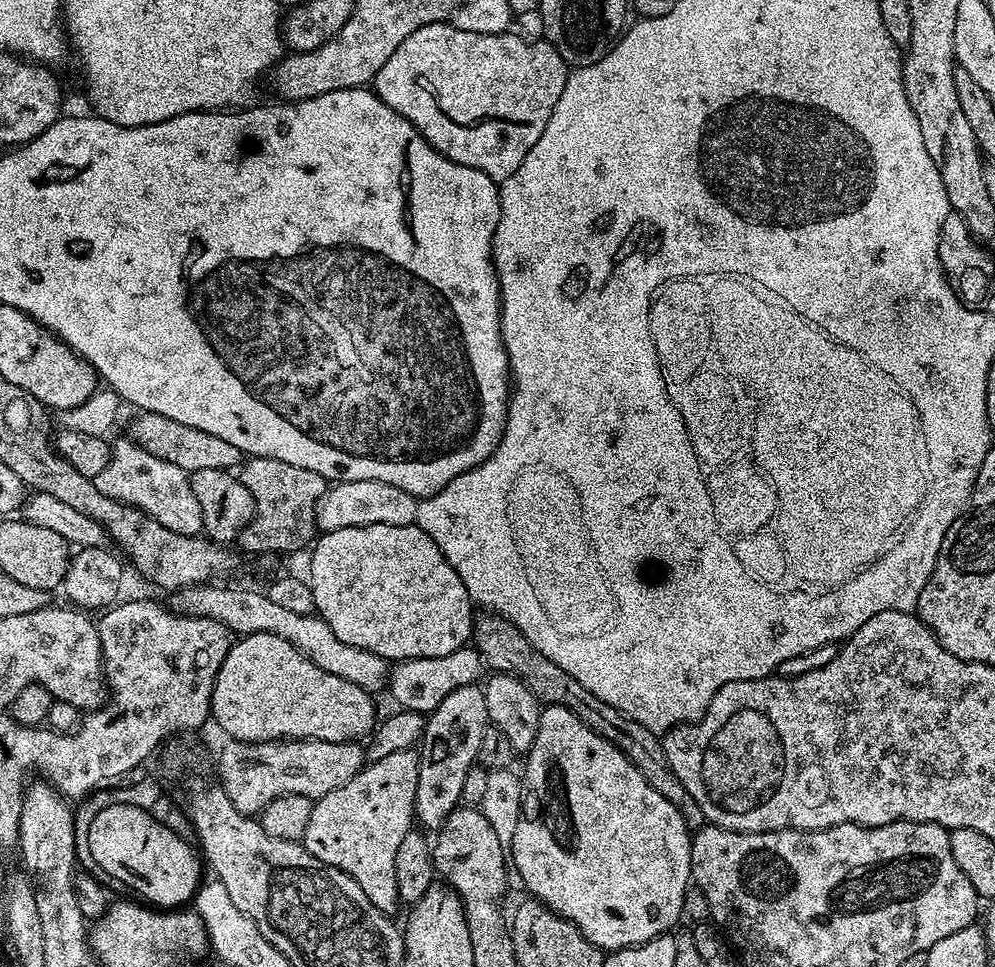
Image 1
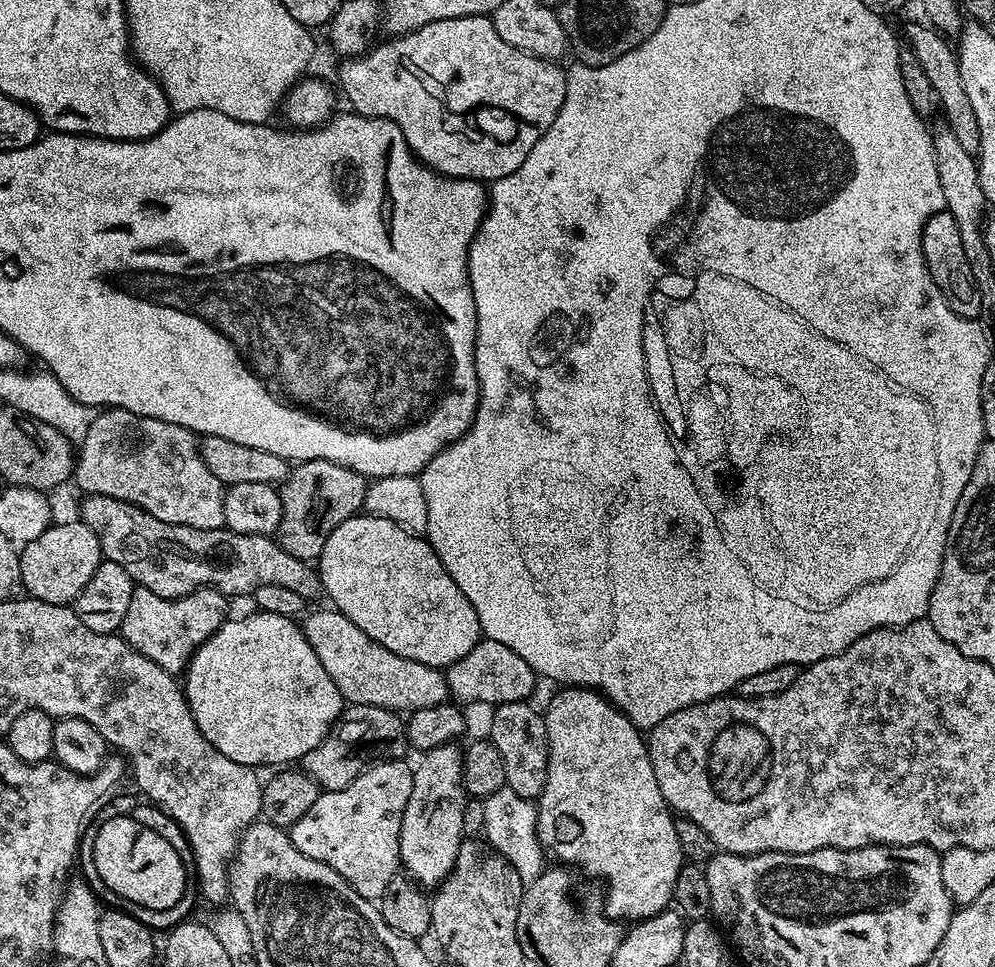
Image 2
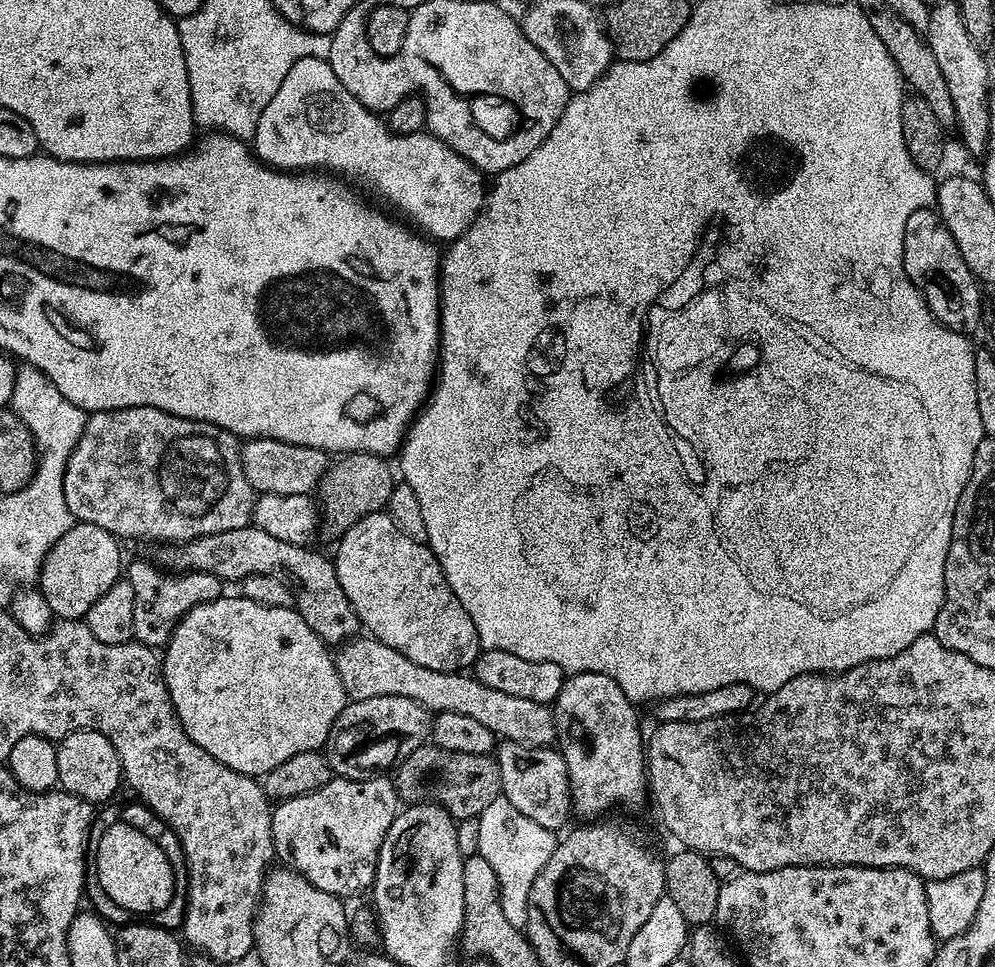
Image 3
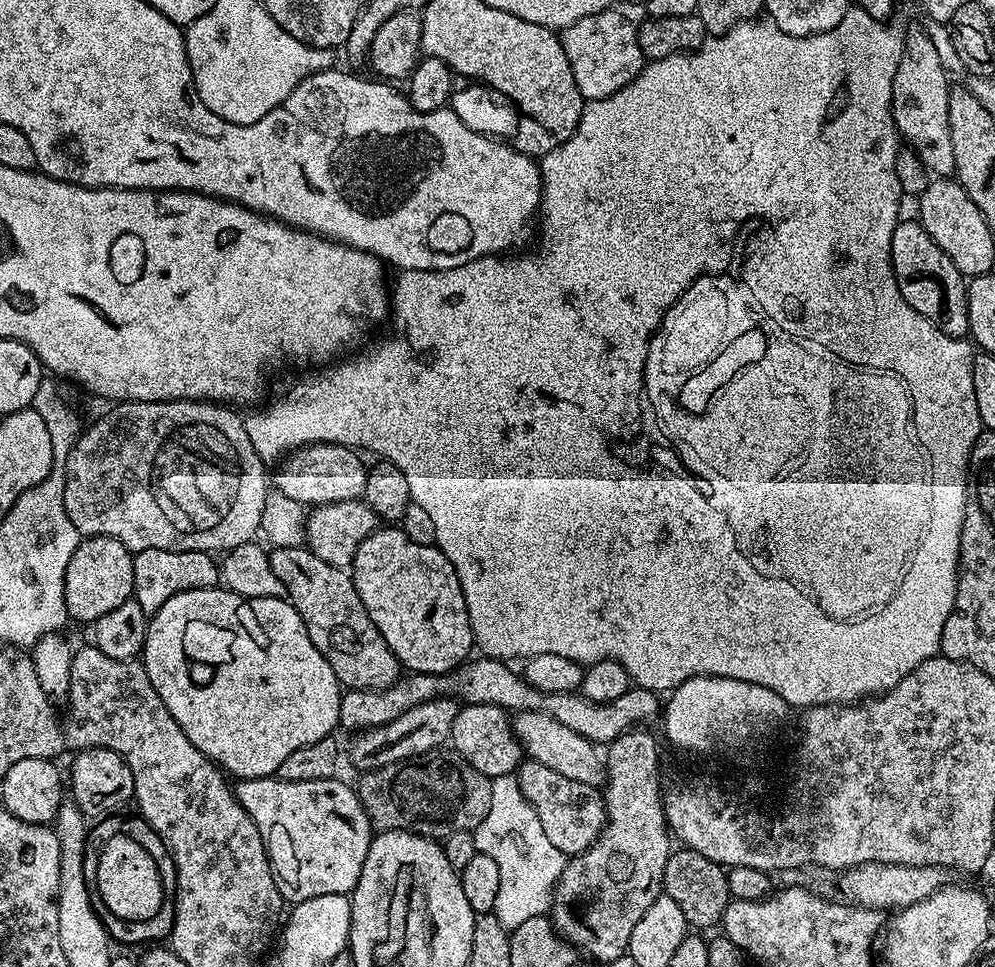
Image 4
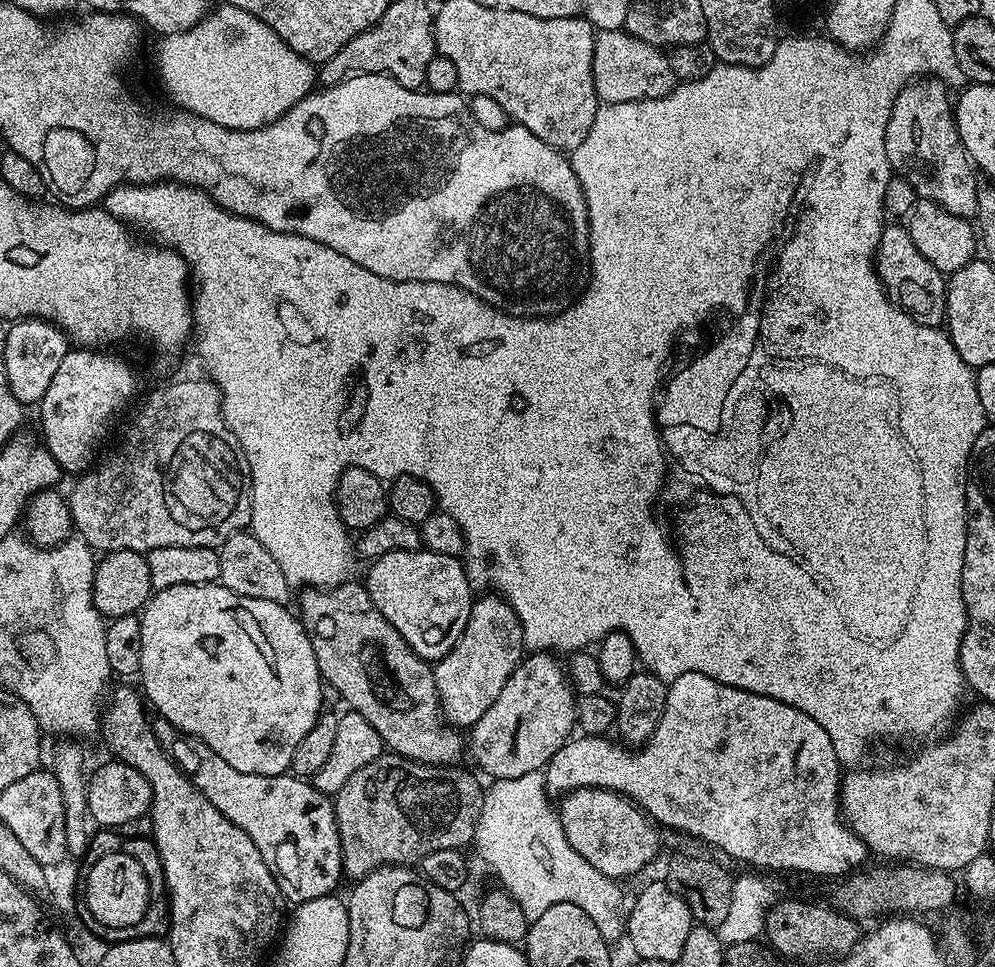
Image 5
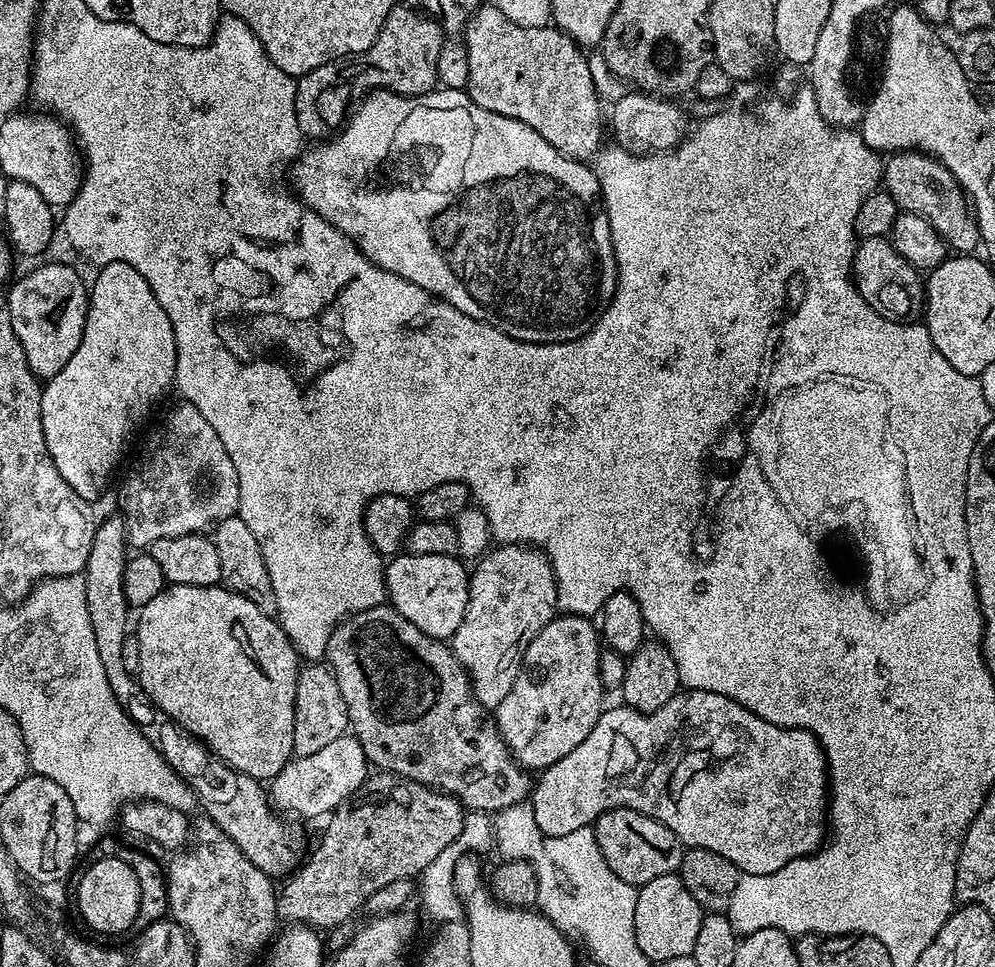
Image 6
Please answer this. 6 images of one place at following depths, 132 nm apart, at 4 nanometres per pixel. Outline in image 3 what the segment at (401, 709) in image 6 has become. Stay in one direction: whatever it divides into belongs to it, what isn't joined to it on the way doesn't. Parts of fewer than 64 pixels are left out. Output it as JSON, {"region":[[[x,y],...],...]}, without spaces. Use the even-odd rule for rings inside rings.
{"region":[[[249,526],[183,542],[164,542],[157,548],[160,549],[154,555],[155,563],[174,573],[205,572],[225,582],[239,582],[250,574],[279,576],[290,590],[292,603],[306,626],[329,646],[339,646],[353,639],[359,633],[356,631],[361,631],[356,611],[342,590],[342,582],[338,582],[335,563],[320,552],[311,552],[311,547],[282,542],[282,538],[266,534],[266,530]]]}

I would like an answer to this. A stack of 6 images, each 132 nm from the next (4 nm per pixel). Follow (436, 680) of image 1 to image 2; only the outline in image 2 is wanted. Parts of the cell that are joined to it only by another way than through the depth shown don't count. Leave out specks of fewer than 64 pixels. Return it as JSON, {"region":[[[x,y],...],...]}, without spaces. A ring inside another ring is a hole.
{"region":[[[483,638],[474,646],[474,650],[470,650],[470,654],[466,654],[466,658],[454,662],[447,668],[446,679],[449,697],[461,705],[488,704],[487,706],[495,706],[506,702],[528,700],[538,683],[535,670],[526,666],[526,661],[518,658],[518,654],[514,654],[514,650],[510,650],[510,646],[502,646],[502,642]]]}

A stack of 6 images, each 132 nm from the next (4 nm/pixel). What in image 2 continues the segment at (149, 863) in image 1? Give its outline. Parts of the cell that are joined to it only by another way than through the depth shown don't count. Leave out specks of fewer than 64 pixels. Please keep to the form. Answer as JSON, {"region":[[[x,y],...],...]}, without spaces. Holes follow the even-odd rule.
{"region":[[[131,814],[112,816],[109,820],[101,819],[94,838],[94,866],[102,874],[106,886],[130,902],[142,902],[150,910],[166,910],[185,899],[184,887],[190,880],[182,866],[182,858],[166,838],[138,826]]]}

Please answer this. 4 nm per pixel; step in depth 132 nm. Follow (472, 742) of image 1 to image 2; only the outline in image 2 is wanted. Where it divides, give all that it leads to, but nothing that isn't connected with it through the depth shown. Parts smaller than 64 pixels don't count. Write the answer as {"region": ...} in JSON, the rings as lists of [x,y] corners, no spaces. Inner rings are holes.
{"region":[[[455,743],[443,744],[434,750],[423,753],[419,757],[420,761],[414,764],[410,798],[406,802],[406,810],[402,814],[402,830],[398,838],[400,866],[424,890],[435,889],[448,877],[454,862],[458,858],[460,845],[466,839],[462,826],[463,806],[466,801],[466,793],[464,791],[464,753],[459,747],[457,749],[456,747]]]}

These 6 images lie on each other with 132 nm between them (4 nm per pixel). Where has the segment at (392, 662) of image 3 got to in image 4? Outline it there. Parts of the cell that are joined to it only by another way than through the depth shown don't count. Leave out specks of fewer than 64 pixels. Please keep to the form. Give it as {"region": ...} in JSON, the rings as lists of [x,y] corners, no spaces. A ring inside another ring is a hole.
{"region":[[[517,712],[511,717],[512,729],[520,739],[520,747],[531,759],[542,762],[542,766],[550,766],[565,778],[574,778],[574,782],[586,782],[586,786],[603,789],[608,778],[605,757],[601,749],[592,741],[582,738],[570,726],[558,722],[558,718],[550,718],[545,712]]]}

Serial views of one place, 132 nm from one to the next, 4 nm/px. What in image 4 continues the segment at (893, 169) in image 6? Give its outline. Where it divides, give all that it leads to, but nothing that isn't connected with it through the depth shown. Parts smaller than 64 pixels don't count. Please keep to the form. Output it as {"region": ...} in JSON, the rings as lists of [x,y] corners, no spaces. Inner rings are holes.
{"region":[[[920,28],[907,29],[904,37],[904,53],[898,62],[898,70],[892,83],[892,121],[896,127],[899,139],[907,147],[918,154],[924,167],[936,178],[951,177],[955,170],[953,143],[950,142],[950,84],[948,72],[944,69],[945,57],[934,46],[931,35]]]}

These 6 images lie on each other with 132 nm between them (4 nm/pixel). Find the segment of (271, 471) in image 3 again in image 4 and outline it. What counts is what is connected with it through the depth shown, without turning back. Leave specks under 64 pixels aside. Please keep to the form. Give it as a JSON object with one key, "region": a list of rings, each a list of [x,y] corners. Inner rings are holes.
{"region":[[[305,444],[287,453],[275,465],[276,473],[270,476],[270,484],[286,498],[302,506],[319,506],[336,502],[350,502],[363,497],[368,468],[360,461],[361,453],[341,444]]]}

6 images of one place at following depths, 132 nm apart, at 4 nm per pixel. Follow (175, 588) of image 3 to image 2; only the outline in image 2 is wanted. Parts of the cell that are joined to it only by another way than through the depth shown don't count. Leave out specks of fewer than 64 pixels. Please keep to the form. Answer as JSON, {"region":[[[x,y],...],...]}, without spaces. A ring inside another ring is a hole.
{"region":[[[136,586],[132,590],[130,610],[126,610],[126,618],[122,618],[119,635],[131,648],[138,650],[138,654],[146,654],[150,662],[158,662],[162,670],[180,674],[187,669],[193,654],[229,619],[228,604],[229,597],[217,588],[199,588],[171,600]]]}

